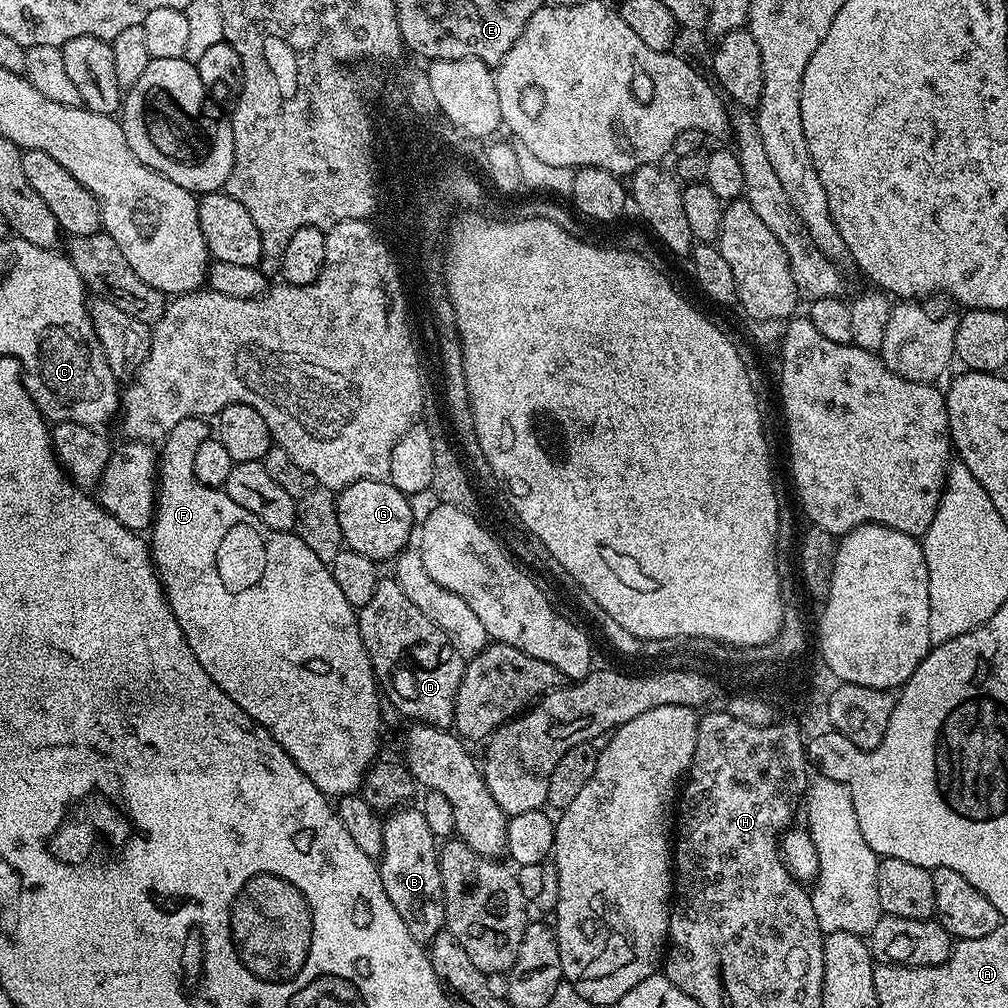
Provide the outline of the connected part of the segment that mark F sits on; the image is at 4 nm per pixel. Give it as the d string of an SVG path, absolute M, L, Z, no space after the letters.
M186 418L186 422L178 422L174 430L164 437L162 451L158 456L158 495L156 498L156 514L154 523L150 529L150 547L152 558L156 561L156 573L160 576L160 584L164 588L164 596L168 599L170 610L174 618L178 618L178 626L182 626L182 634L188 639L190 650L194 650L194 658L214 678L217 686L227 694L246 715L251 716L267 728L269 734L294 758L296 765L322 790L329 798L351 796L359 793L360 785L364 782L364 776L368 773L368 765L377 759L376 751L380 748L380 700L382 704L382 689L376 679L376 671L372 669L372 659L368 656L366 646L362 642L360 633L360 621L357 609L346 602L342 595L342 589L338 582L334 582L334 574L331 567L320 561L318 554L302 542L302 538L292 532L279 532L270 530L250 510L242 510L234 498L225 494L223 488L211 488L198 478L194 478L194 453L198 446L202 446L204 440L209 439L210 432L205 421L201 418Z

